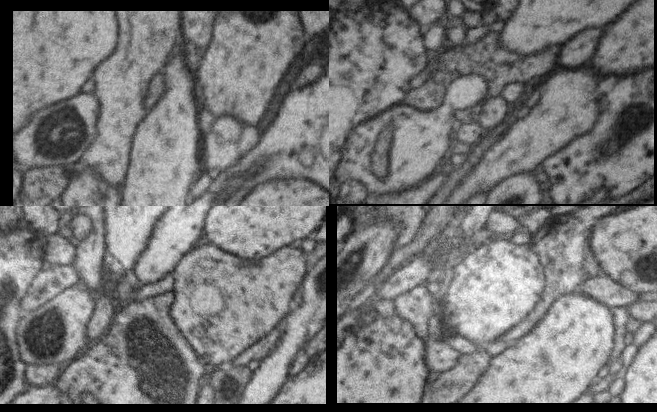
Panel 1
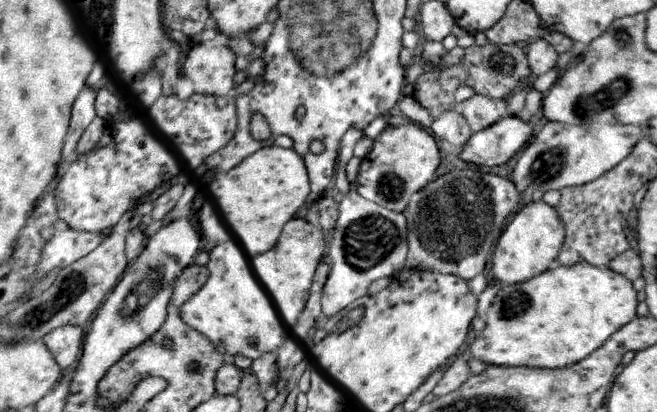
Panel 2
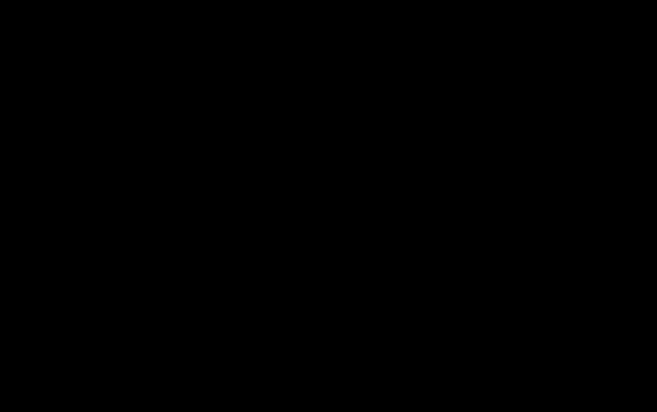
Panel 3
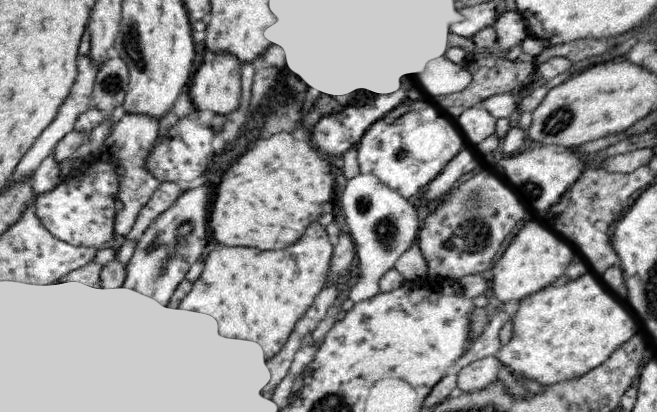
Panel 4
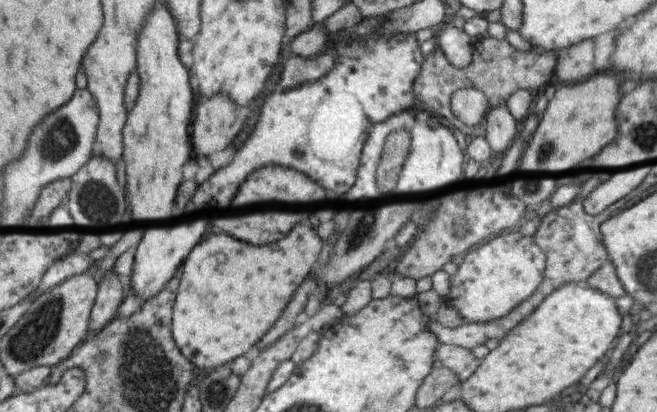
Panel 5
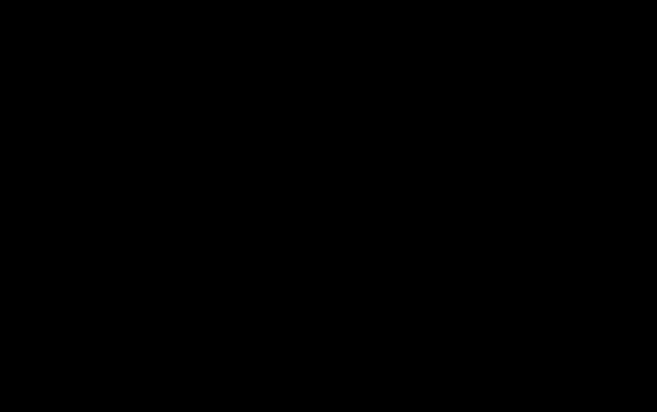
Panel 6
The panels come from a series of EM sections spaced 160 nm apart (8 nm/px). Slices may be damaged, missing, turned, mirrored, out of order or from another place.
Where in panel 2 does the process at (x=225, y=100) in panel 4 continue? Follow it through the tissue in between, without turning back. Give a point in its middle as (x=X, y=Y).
(x=213, y=68)

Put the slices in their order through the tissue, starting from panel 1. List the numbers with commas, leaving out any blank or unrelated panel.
1, 5, 4, 2

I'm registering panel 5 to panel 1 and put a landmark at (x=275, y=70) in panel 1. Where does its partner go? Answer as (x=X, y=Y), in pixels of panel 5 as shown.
(x=261, y=66)

